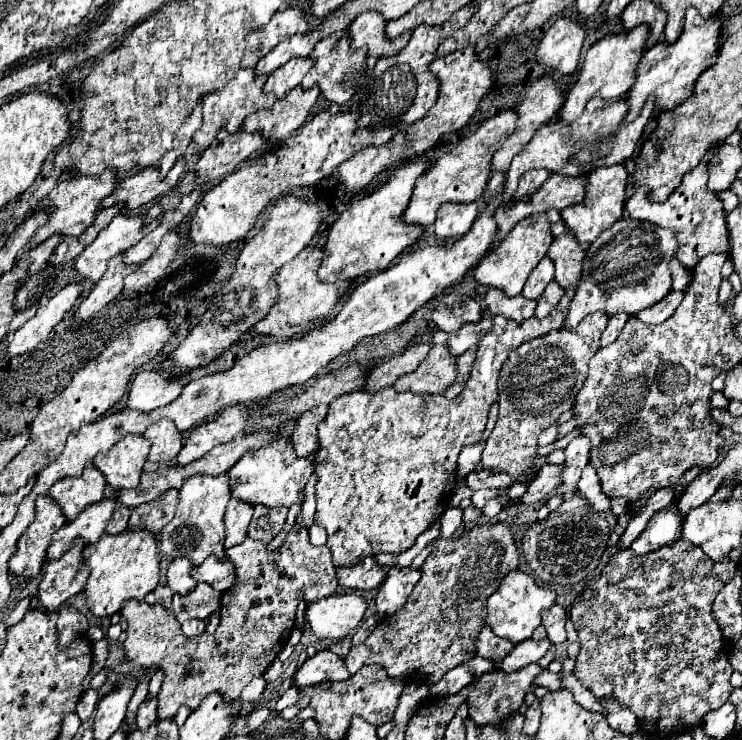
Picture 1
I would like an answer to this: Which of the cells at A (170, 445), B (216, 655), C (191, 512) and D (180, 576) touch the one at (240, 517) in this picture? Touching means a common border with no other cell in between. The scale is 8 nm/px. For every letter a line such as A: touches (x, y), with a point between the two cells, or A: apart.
A: apart
B: touches (235, 545)
C: touches (224, 523)
D: apart

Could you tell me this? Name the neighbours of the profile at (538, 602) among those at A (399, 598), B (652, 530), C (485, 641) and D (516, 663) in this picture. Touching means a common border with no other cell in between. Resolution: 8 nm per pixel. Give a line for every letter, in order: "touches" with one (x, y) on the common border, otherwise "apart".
A: apart
B: apart
C: touches (498, 635)
D: touches (523, 641)

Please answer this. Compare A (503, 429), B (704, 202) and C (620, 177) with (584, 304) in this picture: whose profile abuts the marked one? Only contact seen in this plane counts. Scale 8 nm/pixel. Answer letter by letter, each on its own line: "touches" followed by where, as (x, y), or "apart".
A: touches (586, 317)
B: touches (661, 227)
C: touches (603, 230)

